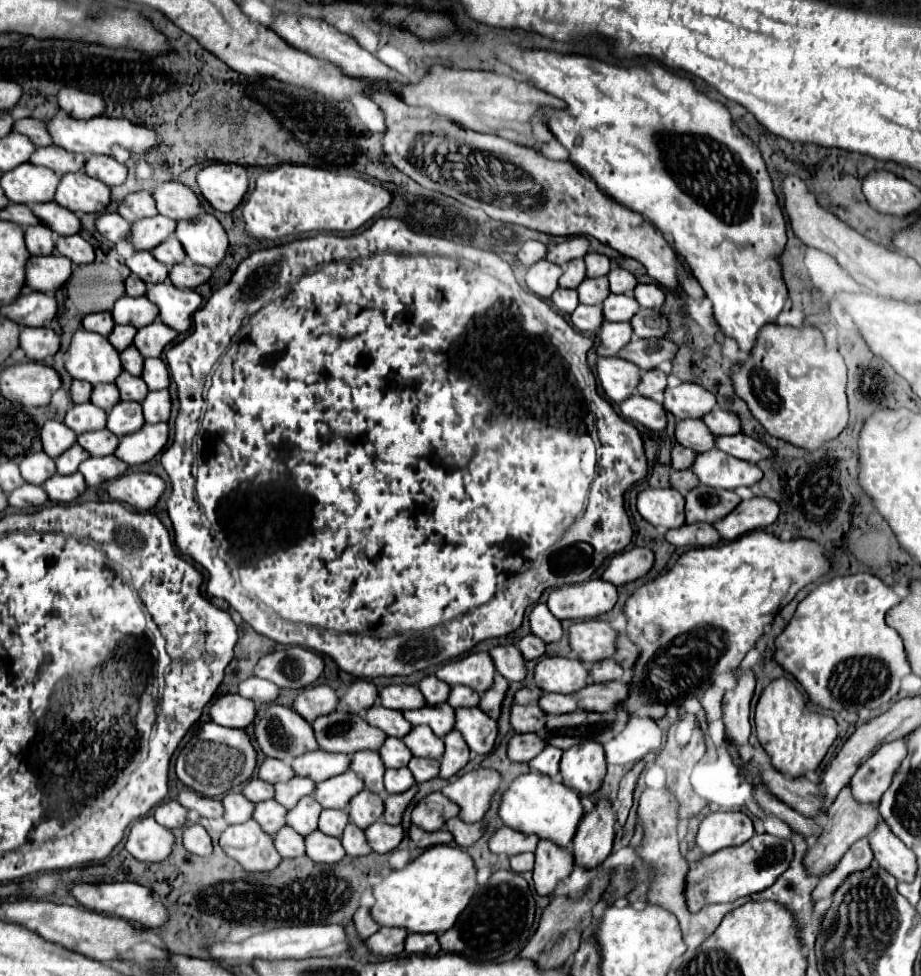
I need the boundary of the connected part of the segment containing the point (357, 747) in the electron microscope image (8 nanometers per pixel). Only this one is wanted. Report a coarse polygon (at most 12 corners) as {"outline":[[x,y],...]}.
{"outline":[[333,711],[313,723],[331,753],[377,751],[387,739],[359,715]]}

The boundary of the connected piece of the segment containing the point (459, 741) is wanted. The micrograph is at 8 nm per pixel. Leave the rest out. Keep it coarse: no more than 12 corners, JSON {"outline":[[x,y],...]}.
{"outline":[[455,731],[443,737],[445,753],[439,777],[459,773],[469,761],[469,747],[461,733]]}

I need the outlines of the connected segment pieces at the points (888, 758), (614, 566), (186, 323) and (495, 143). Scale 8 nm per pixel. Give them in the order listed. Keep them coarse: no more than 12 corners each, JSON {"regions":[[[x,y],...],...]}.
{"regions":[[[905,739],[881,745],[849,783],[857,803],[879,803]],[[633,547],[611,557],[603,579],[625,585],[653,567],[653,551]],[[171,281],[149,287],[145,297],[177,333],[191,327],[201,305],[195,291]],[[373,91],[385,155],[491,219],[639,261],[685,313],[681,261],[569,161]]]}

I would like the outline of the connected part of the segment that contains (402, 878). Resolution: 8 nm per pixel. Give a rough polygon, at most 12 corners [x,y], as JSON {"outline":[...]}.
{"outline":[[425,849],[373,885],[381,927],[443,933],[475,891],[473,859]]}

